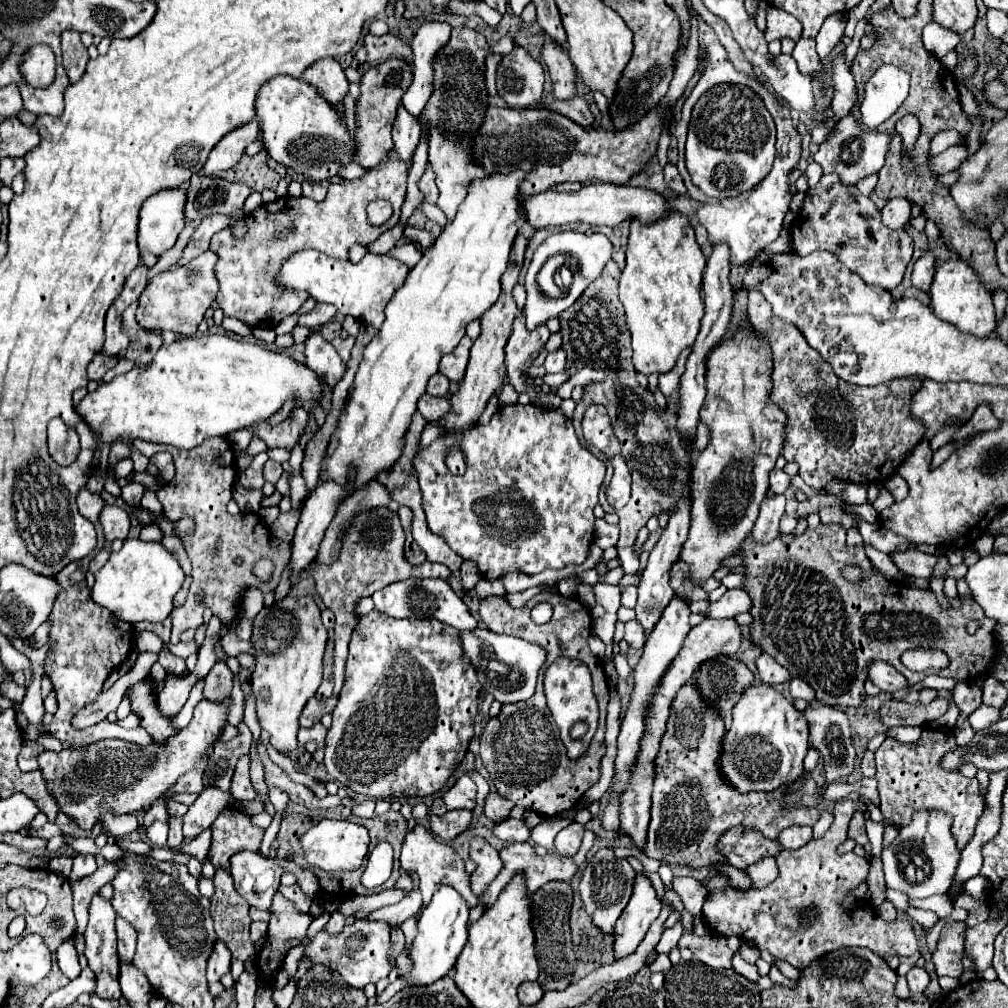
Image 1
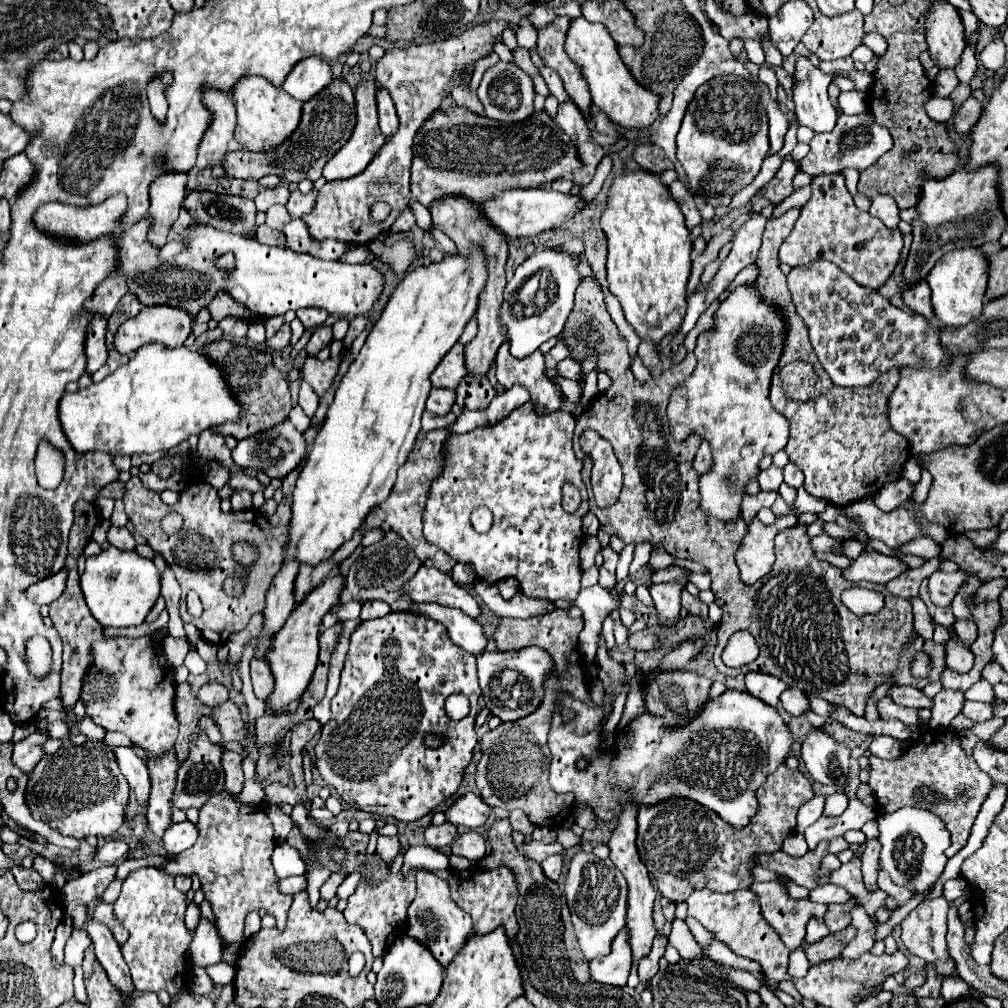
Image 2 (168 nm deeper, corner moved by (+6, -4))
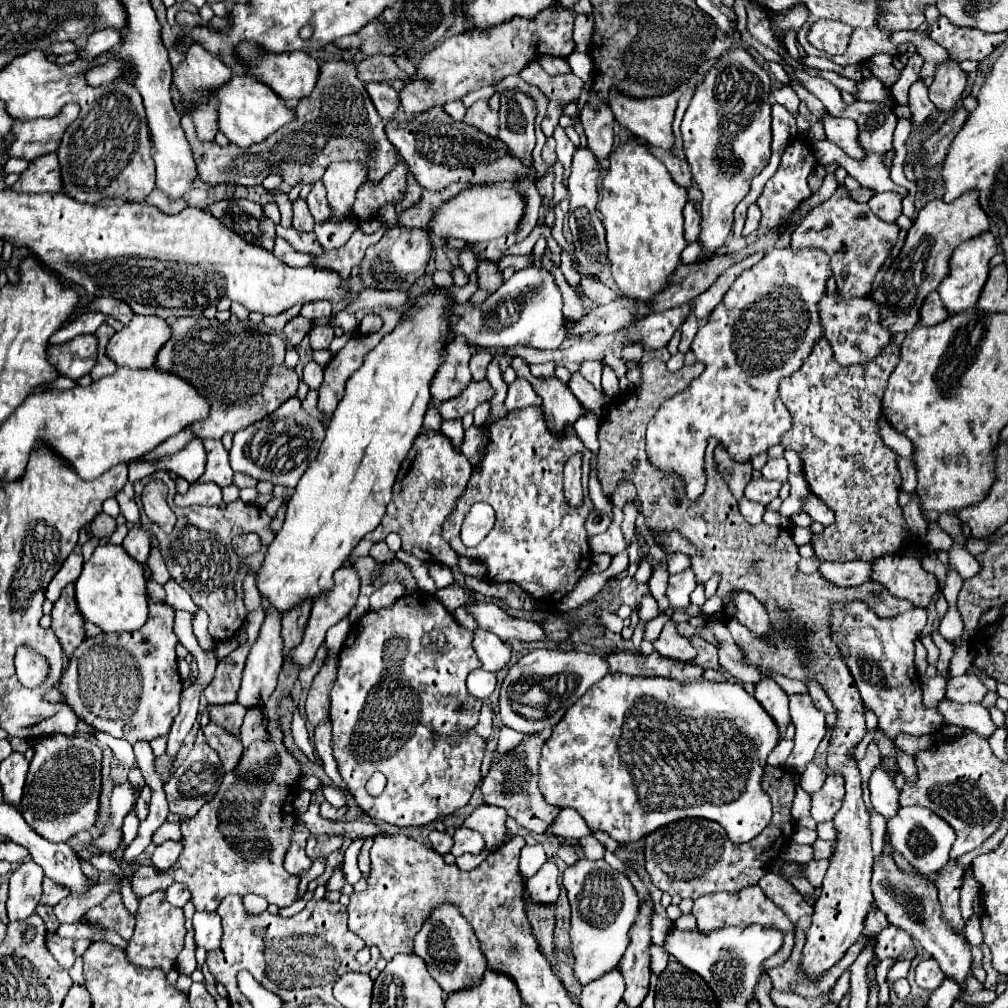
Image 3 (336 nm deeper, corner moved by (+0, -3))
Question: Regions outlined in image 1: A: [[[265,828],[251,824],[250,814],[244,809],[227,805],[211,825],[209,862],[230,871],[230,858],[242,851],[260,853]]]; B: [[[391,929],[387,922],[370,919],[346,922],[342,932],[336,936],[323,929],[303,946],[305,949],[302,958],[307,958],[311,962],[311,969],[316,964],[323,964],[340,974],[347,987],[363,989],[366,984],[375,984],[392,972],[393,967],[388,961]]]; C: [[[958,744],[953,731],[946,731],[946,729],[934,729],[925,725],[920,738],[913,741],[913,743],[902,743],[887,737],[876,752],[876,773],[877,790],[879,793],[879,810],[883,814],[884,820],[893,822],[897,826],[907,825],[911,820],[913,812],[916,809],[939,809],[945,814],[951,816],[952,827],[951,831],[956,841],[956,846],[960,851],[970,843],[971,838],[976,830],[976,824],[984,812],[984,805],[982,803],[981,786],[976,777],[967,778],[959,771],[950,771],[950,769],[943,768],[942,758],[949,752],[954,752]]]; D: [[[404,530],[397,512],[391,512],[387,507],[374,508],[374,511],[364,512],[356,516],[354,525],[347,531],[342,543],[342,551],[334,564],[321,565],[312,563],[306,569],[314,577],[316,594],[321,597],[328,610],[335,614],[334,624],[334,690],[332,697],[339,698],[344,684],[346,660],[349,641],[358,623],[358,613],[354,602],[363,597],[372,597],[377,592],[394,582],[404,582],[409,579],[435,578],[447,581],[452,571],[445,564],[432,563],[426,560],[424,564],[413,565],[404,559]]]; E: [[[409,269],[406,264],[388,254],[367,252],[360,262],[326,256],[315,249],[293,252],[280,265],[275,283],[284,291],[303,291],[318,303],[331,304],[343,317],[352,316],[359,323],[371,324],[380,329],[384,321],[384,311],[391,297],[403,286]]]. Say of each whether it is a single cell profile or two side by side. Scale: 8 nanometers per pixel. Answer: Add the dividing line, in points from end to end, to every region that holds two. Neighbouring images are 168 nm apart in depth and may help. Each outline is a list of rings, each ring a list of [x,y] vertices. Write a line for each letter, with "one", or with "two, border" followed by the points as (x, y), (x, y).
A: one
B: one
C: one
D: one
E: one

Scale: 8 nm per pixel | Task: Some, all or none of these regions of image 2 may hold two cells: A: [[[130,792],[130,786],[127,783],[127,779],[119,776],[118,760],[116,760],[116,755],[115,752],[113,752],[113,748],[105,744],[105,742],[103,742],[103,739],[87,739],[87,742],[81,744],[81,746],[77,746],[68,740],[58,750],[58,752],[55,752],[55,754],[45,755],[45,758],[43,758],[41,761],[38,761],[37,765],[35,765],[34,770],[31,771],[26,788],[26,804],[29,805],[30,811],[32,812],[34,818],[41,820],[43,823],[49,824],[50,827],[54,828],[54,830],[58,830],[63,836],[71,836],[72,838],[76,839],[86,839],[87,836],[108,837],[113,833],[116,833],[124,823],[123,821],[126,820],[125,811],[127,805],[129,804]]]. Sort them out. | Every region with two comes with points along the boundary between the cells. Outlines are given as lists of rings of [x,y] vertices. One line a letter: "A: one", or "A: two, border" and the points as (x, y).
A: one

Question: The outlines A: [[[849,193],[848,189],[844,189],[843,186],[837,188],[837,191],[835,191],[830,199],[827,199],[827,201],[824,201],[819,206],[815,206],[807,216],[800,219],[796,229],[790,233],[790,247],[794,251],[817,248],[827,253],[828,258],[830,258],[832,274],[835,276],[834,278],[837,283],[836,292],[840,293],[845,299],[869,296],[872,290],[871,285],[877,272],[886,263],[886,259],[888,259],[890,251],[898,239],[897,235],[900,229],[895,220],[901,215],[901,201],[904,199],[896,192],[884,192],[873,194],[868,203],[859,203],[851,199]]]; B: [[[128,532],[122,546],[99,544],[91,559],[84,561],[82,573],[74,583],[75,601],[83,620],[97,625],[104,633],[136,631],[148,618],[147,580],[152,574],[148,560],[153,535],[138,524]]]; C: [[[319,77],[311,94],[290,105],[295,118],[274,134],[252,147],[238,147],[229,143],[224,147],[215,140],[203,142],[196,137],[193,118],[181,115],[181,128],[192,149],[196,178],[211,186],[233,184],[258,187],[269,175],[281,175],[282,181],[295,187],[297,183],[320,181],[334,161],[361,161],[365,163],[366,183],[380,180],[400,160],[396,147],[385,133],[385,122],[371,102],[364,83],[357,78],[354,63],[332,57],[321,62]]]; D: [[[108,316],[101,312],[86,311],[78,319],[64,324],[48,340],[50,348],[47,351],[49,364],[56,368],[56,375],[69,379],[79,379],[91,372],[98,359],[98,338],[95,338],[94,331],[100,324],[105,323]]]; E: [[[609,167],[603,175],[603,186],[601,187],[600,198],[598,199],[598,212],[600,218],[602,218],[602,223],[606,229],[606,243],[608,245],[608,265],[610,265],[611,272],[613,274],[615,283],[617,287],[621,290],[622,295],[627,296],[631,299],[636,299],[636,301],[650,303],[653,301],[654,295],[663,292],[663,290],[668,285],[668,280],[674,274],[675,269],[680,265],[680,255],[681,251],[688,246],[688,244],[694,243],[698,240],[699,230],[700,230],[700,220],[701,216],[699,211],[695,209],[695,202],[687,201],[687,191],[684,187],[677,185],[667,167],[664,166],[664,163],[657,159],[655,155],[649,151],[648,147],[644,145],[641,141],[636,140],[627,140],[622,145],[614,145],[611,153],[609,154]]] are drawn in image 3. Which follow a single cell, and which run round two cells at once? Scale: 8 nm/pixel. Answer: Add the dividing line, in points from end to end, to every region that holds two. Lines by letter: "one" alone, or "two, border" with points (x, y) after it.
A: two, border (868, 203), (869, 209), (882, 220), (894, 222)
B: two, border (122, 546), (142, 567), (146, 580)
C: one
D: two, border (92, 333), (78, 334), (64, 342), (50, 345)
E: two, border (687, 201), (682, 207), (683, 237), (687, 244)

